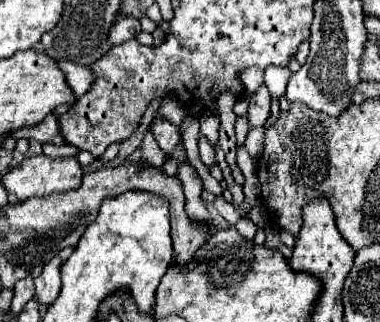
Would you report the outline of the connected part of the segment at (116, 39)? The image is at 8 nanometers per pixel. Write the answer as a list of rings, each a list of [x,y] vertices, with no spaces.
[[[121,16],[121,18],[115,22],[115,26],[111,28],[109,40],[111,40],[113,46],[117,46],[117,44],[121,44],[121,42],[127,42],[127,40],[135,38],[139,32],[141,32],[139,20],[135,20],[135,18],[131,18],[131,16]]]

